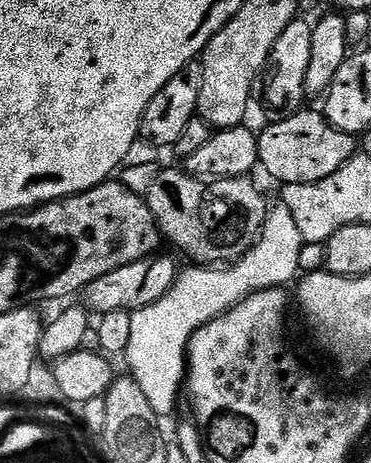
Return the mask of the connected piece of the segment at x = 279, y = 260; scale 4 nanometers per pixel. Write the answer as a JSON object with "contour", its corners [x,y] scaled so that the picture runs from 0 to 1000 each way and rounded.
{"contour":[[[763,441],[736,443],[712,469],[698,514],[639,566],[606,572],[601,579],[563,579],[528,570],[515,577],[520,583],[488,581],[442,639],[415,648],[415,657],[356,672],[350,743],[329,773],[332,780],[345,780],[342,806],[367,823],[372,838],[383,838],[420,903],[450,907],[464,894],[464,806],[472,799],[499,797],[507,732],[518,721],[534,717],[544,700],[566,700],[566,691],[598,683],[685,631],[774,620],[779,616],[774,609],[811,590],[809,546],[819,529],[825,525],[814,518],[814,501],[803,501],[803,490],[792,486],[792,467],[782,467],[782,449],[771,449]]]}

